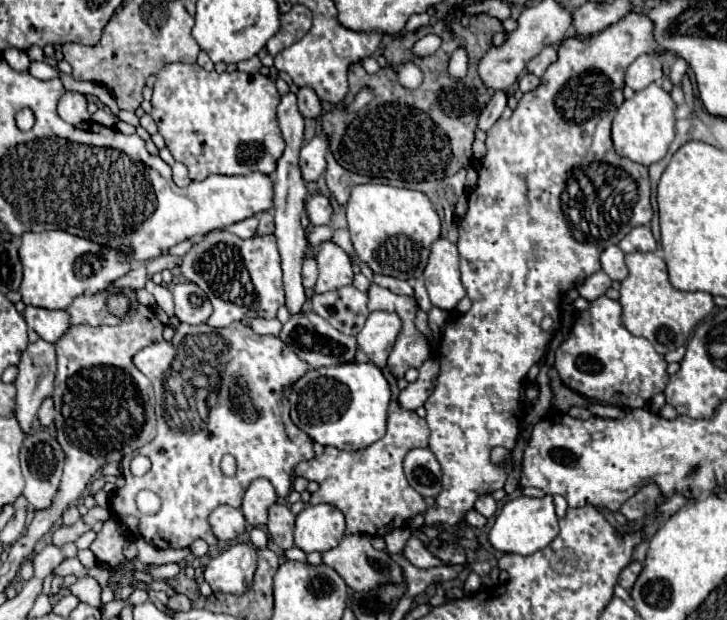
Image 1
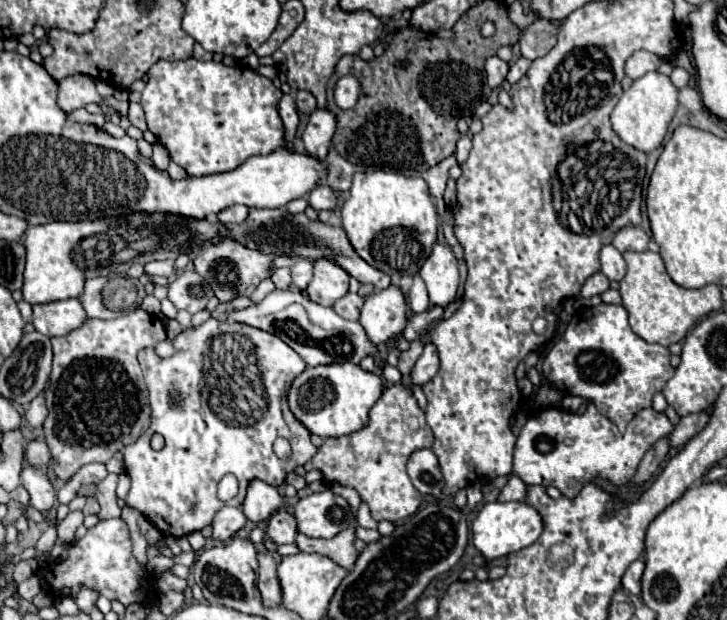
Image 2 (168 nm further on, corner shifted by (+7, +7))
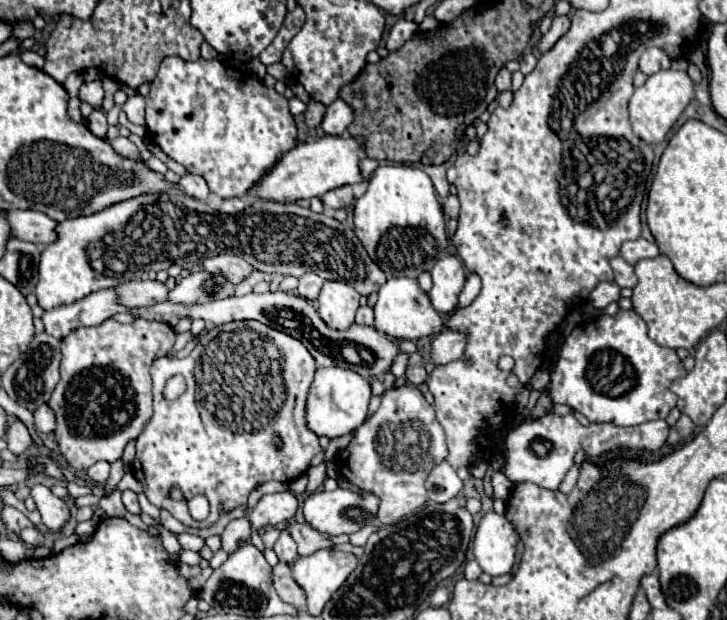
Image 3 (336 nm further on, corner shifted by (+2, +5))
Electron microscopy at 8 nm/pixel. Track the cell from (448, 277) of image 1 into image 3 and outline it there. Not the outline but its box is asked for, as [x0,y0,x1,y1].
[429,256,465,314]

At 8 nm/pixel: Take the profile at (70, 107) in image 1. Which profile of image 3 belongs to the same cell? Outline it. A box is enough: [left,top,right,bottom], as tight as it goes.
[79,80,103,108]

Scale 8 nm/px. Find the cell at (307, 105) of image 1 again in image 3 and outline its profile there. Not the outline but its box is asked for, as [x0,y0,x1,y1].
[305,100,325,128]

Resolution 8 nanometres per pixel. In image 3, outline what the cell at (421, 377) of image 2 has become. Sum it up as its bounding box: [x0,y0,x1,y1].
[429,330,472,366]

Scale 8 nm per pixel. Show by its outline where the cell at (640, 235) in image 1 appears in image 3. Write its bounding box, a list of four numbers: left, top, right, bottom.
[621,238,659,264]

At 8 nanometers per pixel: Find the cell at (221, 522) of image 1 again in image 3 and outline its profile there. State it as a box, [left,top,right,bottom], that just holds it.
[221,518,251,554]

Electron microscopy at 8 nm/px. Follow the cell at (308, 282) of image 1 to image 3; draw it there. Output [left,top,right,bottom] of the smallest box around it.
[297,274,323,300]

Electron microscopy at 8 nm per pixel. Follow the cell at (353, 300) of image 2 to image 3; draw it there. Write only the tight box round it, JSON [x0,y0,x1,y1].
[355,306,373,326]

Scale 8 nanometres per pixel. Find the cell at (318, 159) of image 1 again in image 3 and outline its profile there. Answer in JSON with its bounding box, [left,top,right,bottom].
[321,100,353,136]

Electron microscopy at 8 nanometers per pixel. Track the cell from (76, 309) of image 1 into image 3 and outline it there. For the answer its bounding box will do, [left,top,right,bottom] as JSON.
[115,280,167,310]

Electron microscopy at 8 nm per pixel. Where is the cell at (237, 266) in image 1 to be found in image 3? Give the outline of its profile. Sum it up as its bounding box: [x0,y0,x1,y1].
[203,254,255,284]

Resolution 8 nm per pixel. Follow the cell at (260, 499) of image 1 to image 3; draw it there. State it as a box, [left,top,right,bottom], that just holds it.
[249,490,299,530]

